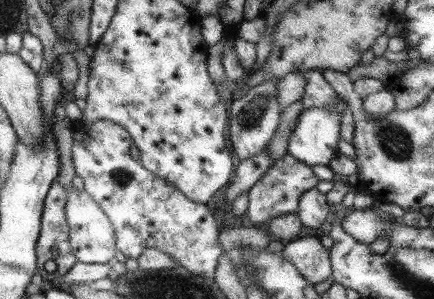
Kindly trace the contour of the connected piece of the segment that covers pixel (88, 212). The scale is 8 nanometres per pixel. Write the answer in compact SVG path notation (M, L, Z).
M74 188L69 191L66 216L70 225L70 244L74 248L77 261L105 264L115 260L117 238L114 226L103 209L91 199L87 191L79 191Z

